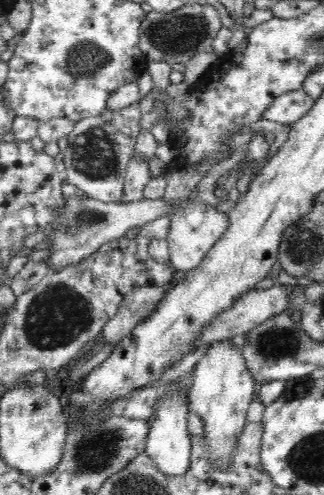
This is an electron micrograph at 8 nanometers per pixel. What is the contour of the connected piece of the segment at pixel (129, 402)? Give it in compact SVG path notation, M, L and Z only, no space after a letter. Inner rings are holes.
M147 387L136 390L131 397L118 398L112 402L111 410L115 416L123 416L128 420L144 421L154 415L154 406L158 399L158 388Z

